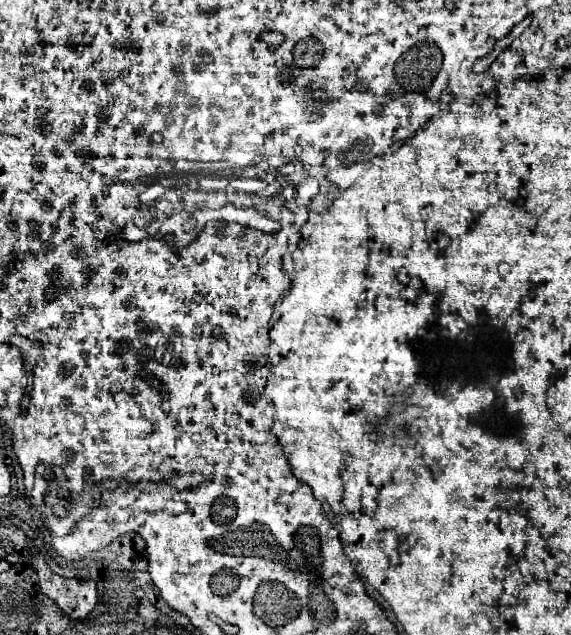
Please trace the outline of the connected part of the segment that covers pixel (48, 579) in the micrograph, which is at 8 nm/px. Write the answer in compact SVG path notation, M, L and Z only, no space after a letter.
M36 562L34 564L38 572L38 586L40 590L52 598L66 616L72 618L86 618L96 602L98 602L98 590L96 590L96 580L88 578L62 578L50 570L46 562Z

